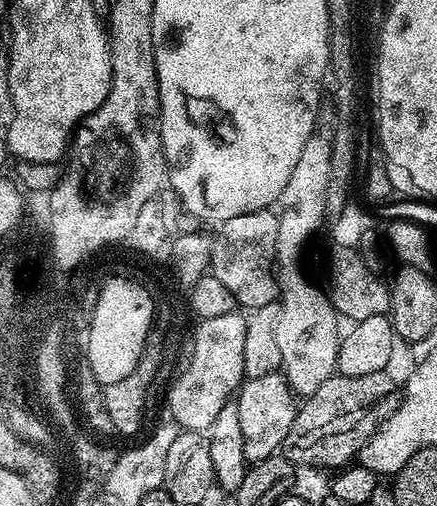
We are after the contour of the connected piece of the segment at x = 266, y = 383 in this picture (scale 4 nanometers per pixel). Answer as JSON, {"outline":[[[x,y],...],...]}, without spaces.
{"outline":[[[280,371],[266,373],[266,377],[245,379],[243,387],[235,400],[238,409],[238,425],[240,426],[240,442],[244,458],[249,464],[262,462],[283,448],[286,433],[290,433],[290,425],[294,425],[297,396],[289,385],[287,378]]]}

